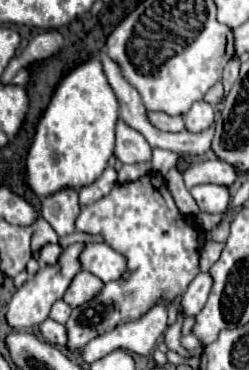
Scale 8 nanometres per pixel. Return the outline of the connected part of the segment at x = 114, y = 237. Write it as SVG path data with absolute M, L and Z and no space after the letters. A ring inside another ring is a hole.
M144 175L132 183L116 185L106 197L94 201L92 205L84 205L76 219L76 231L88 235L102 235L104 243L126 259L126 271L120 279L104 283L102 291L94 299L72 309L66 327L68 327L68 347L74 351L80 351L96 335L112 331L122 323L140 319L158 303L164 303L168 307L174 303L174 299L182 299L190 281L200 273L202 229L182 215L182 211L174 203L172 193L166 187L166 181L160 175Z

